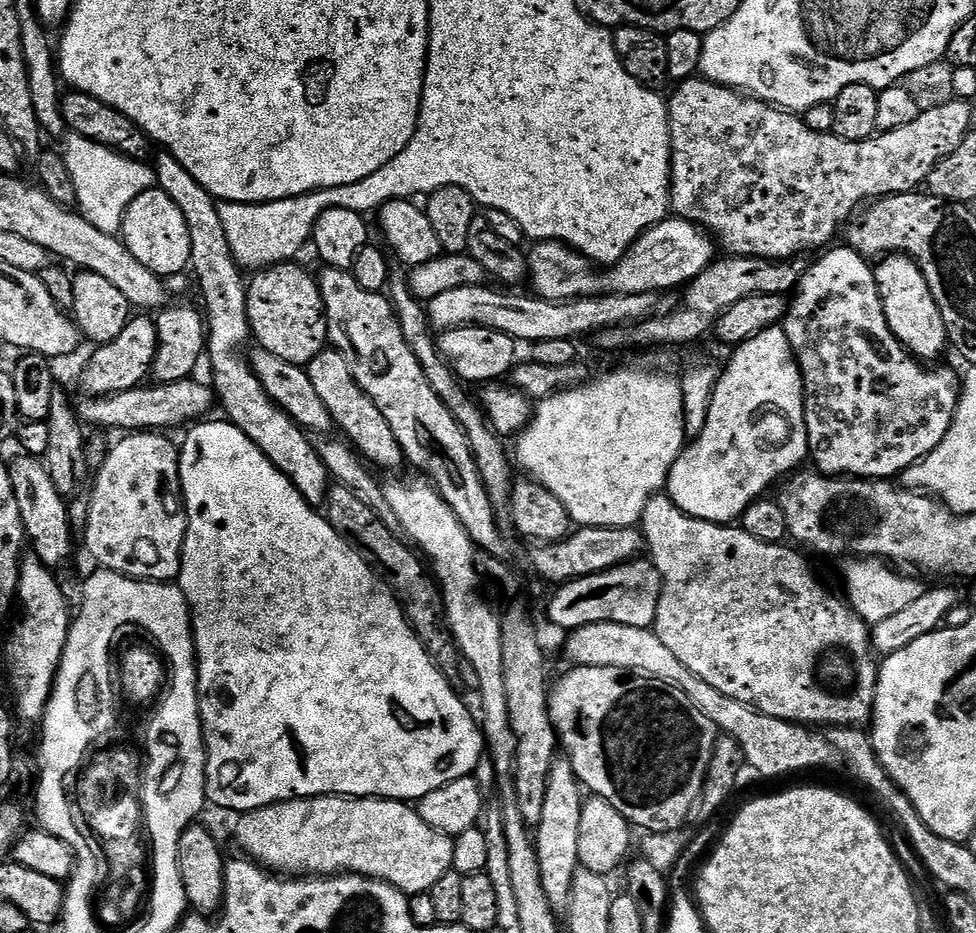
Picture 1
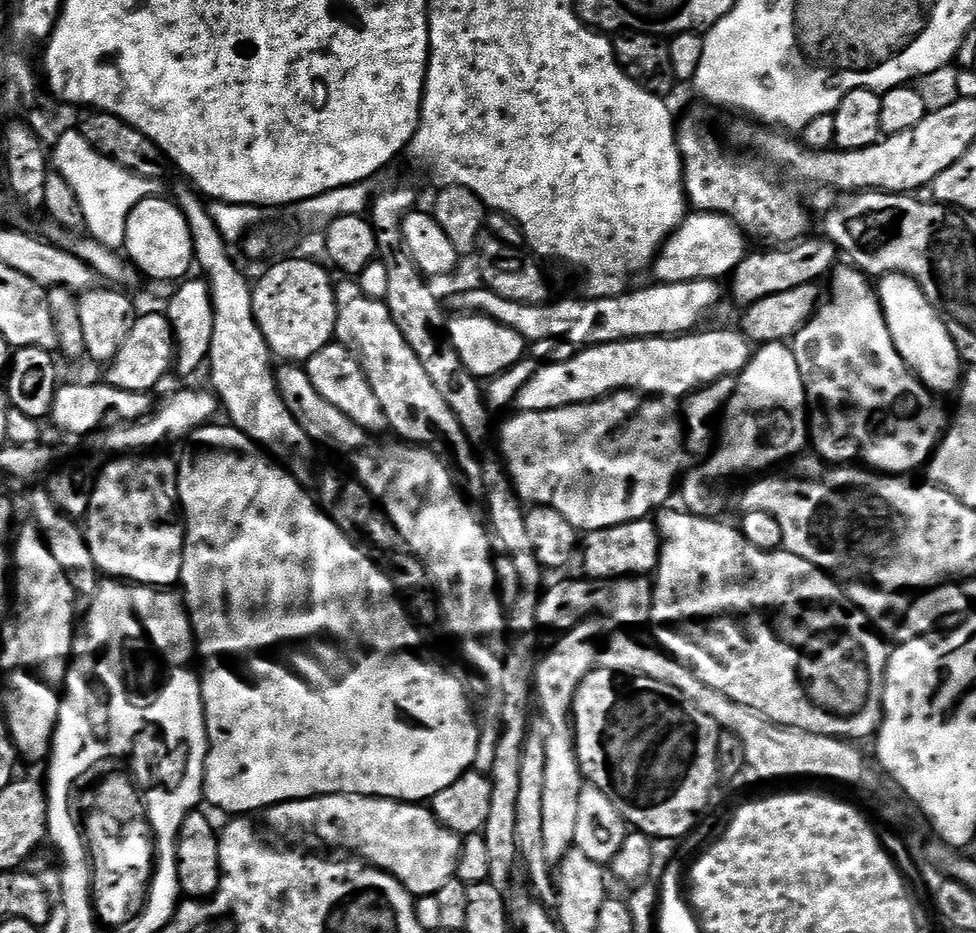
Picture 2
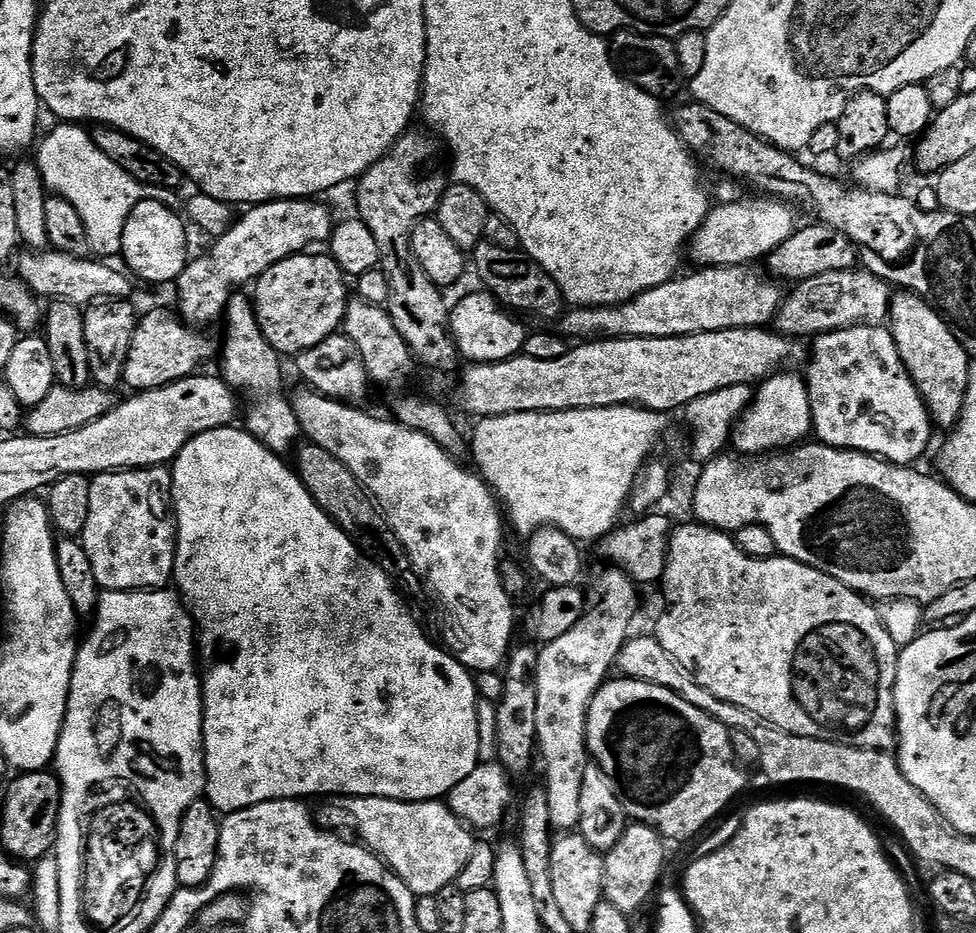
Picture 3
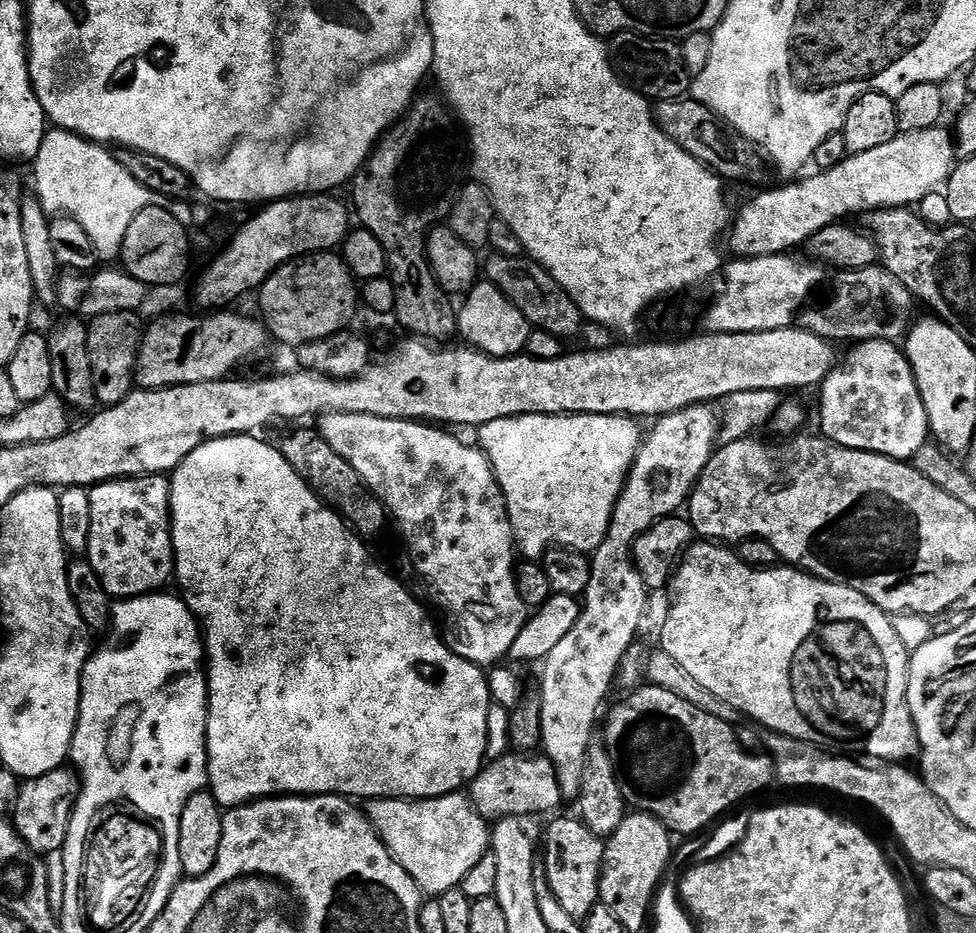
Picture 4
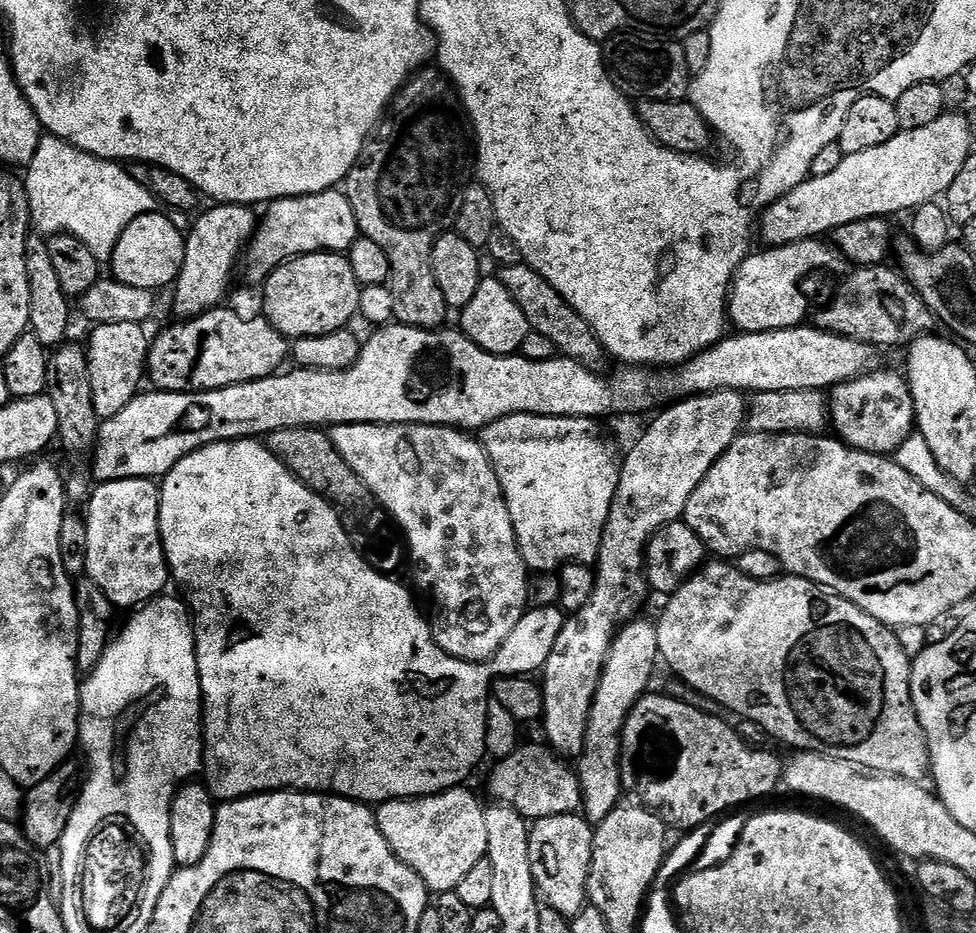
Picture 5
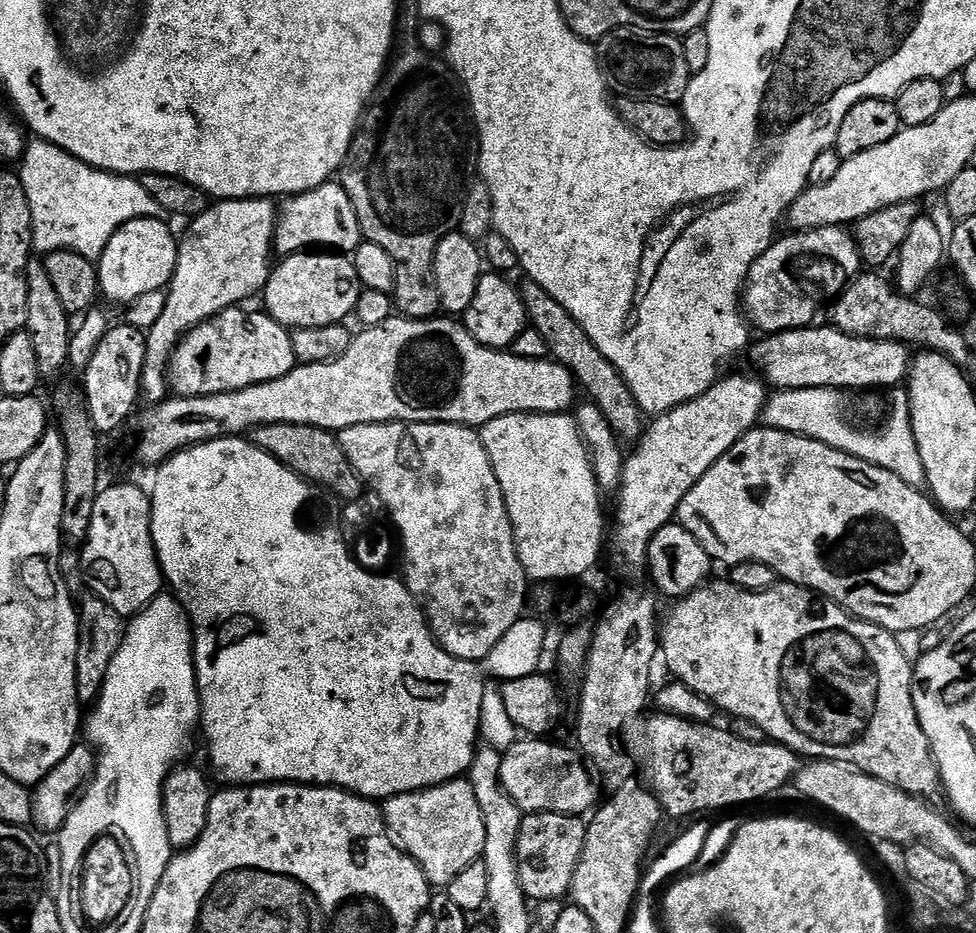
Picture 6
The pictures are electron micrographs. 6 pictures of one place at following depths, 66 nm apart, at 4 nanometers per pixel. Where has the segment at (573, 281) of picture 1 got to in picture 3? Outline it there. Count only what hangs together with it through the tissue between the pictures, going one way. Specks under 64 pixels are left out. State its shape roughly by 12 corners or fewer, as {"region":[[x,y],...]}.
{"region":[[775,198],[713,207],[692,235],[705,268],[748,266],[798,227]]}

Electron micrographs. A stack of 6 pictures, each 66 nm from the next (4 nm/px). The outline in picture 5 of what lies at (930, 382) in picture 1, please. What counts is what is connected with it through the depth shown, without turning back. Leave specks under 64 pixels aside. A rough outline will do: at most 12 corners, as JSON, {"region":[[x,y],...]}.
{"region":[[869,370],[830,392],[835,435],[888,454],[914,432],[907,379]]}

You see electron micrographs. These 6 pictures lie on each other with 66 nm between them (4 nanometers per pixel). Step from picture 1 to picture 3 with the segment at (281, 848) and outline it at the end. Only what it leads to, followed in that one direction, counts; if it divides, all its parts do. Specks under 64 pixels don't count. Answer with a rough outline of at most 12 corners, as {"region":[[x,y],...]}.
{"region":[[344,798],[353,828],[417,898],[455,885],[473,833],[440,800]]}

